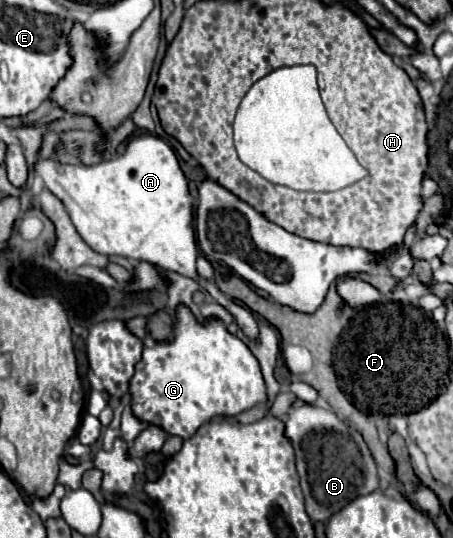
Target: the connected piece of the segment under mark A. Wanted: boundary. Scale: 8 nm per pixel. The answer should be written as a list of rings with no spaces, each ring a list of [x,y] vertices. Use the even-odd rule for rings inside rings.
[[[139,134],[135,136],[125,154],[117,156],[113,160],[105,160],[95,166],[71,166],[71,164],[59,164],[55,160],[43,160],[39,158],[33,164],[33,170],[37,176],[43,178],[45,186],[65,204],[77,232],[81,238],[95,250],[107,256],[125,256],[133,260],[147,260],[155,266],[161,266],[163,270],[177,272],[183,276],[189,276],[201,284],[205,292],[213,296],[217,304],[221,304],[237,322],[237,326],[245,332],[245,336],[255,338],[257,336],[257,320],[251,310],[235,304],[231,298],[227,298],[213,282],[199,278],[195,260],[197,260],[197,244],[195,244],[195,230],[193,230],[193,204],[187,188],[187,178],[183,176],[175,152],[155,134]]]

